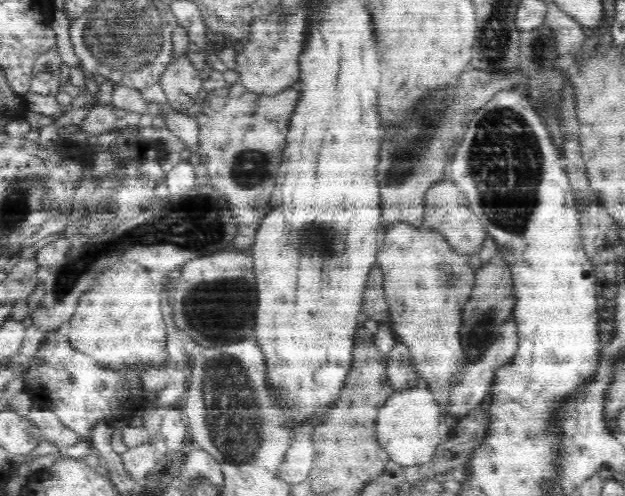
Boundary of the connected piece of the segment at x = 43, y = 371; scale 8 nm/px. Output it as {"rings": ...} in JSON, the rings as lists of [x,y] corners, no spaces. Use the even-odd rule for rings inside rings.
{"rings":[[[66,327],[47,330],[30,358],[26,370],[24,391],[35,403],[48,407],[60,422],[76,432],[78,439],[88,443],[100,422],[112,425],[112,420],[128,424],[150,402],[150,392],[144,386],[144,376],[152,365],[136,363],[133,367],[108,367],[96,364],[69,341]]]}

